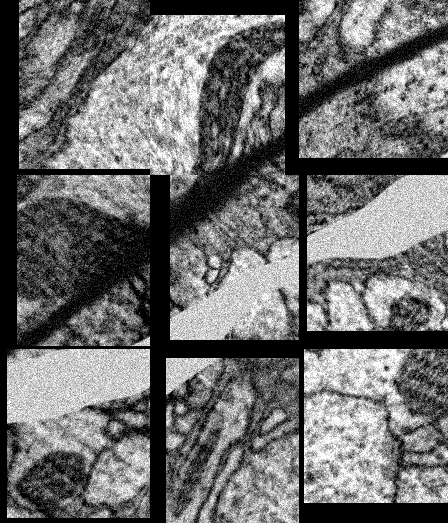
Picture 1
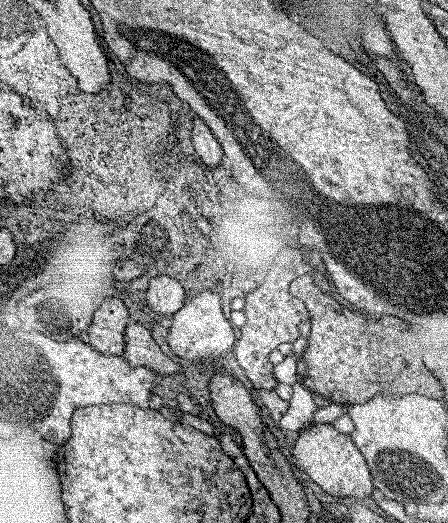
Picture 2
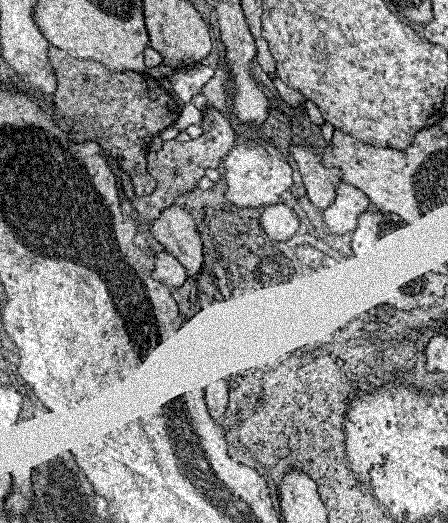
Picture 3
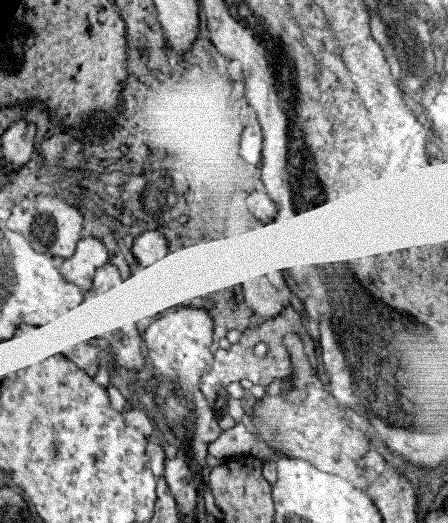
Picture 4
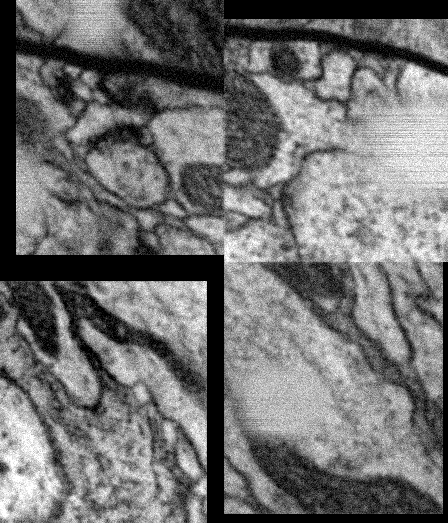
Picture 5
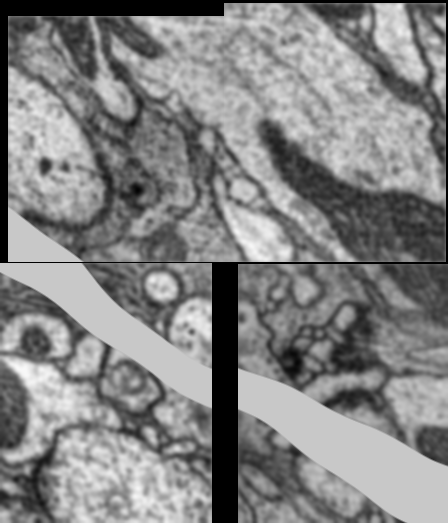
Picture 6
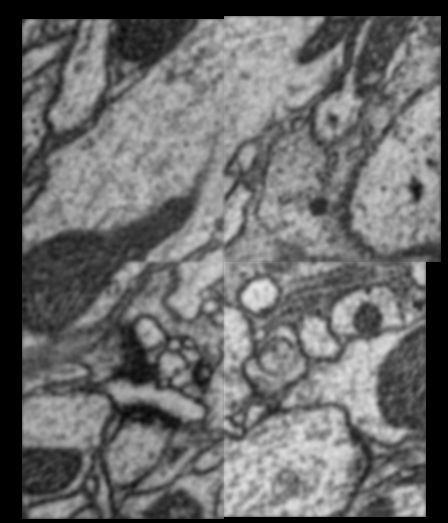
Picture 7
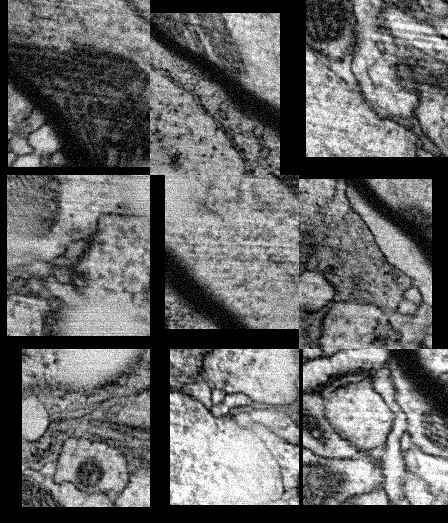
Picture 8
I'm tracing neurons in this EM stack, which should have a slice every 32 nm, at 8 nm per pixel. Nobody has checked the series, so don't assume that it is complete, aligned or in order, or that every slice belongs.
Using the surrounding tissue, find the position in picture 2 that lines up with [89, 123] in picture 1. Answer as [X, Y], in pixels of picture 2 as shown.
[381, 125]

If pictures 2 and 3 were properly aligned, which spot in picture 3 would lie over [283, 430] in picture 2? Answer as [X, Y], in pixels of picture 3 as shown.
[212, 67]

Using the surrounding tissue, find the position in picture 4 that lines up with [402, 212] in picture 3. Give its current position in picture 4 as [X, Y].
[31, 252]

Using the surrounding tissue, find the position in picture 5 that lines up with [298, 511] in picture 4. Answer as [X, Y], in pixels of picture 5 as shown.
[187, 161]

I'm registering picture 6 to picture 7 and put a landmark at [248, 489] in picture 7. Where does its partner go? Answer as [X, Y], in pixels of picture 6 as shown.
[155, 511]

